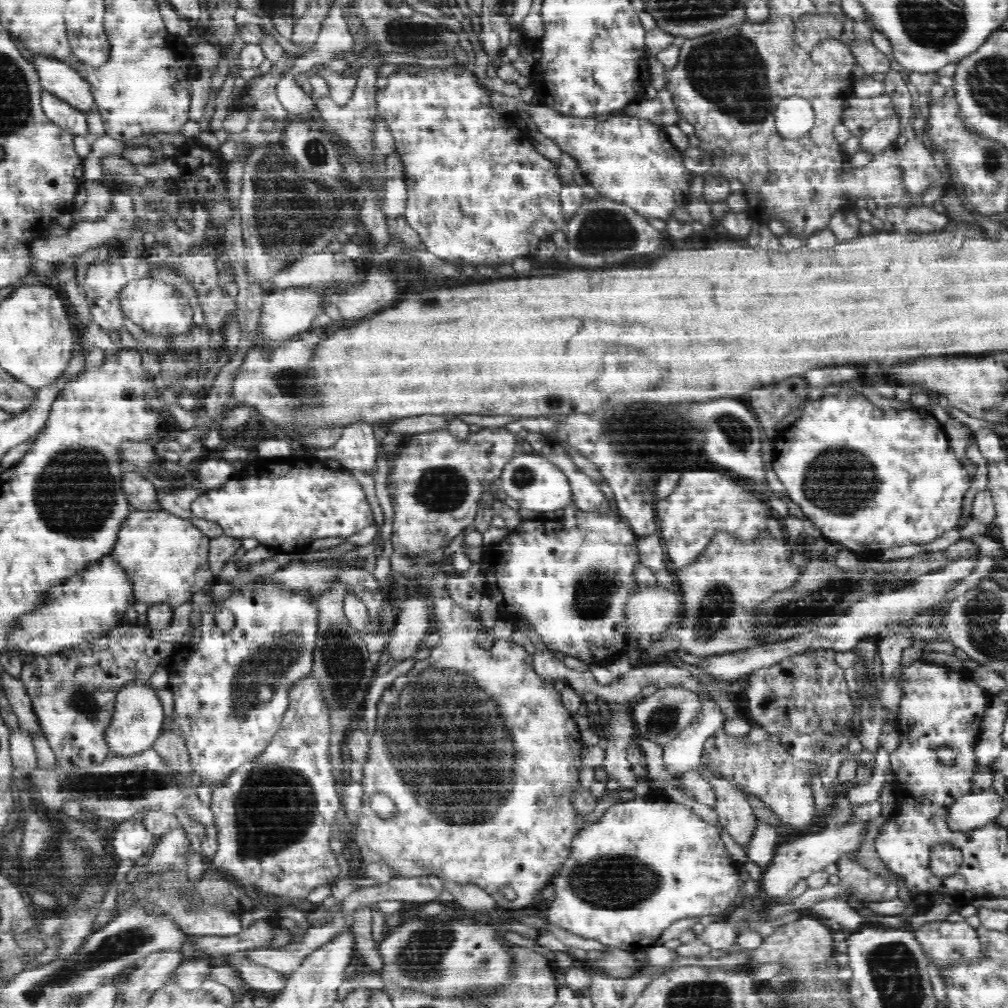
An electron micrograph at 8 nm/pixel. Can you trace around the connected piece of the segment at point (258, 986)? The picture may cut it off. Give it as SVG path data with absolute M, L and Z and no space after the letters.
M247 958L236 962L236 968L240 971L246 988L257 990L264 995L278 994L286 986L287 978L284 975Z

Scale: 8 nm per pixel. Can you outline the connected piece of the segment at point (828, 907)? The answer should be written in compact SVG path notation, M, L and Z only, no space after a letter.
M834 897L821 900L813 906L813 909L819 918L834 920L840 924L842 931L854 932L866 925L857 909L850 907L848 901L842 898Z

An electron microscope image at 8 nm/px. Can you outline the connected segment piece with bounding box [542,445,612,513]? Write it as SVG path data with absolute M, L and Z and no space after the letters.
M546 445L542 449L542 455L562 469L562 472L568 477L572 491L572 506L575 508L578 506L576 510L584 512L598 511L600 513L610 510L612 502L600 492L598 483L584 474L580 468L576 468L564 449L558 449L556 452L556 448L557 446L554 445Z

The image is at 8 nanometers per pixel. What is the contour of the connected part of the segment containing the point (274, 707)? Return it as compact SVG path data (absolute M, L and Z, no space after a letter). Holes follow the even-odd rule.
M268 581L262 585L238 586L234 591L227 599L206 609L199 626L202 631L199 644L175 652L167 664L168 687L175 703L174 721L182 731L192 773L200 782L209 781L212 790L222 788L236 768L258 758L258 754L270 744L290 706L292 684L308 678L313 672L318 640L318 595L312 590L294 592ZM218 608L228 608L235 616L235 625L230 632L218 629L213 614Z

